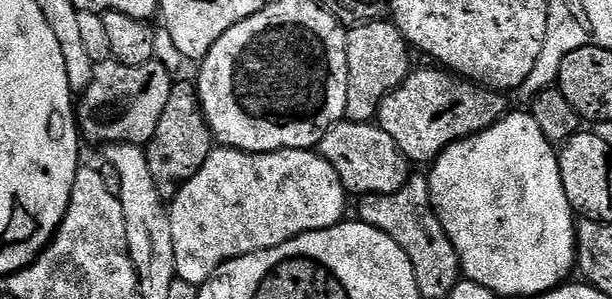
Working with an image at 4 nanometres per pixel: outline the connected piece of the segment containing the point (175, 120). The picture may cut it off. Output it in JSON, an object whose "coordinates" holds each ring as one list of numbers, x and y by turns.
{"coordinates":[[176,81,172,85,165,112,161,112,161,120,157,120,157,132,145,149,153,184,157,184,157,192,165,200,174,198,175,191,199,171,205,160,209,160,213,149,211,129,207,127,207,118,203,115,199,91,192,83,190,86,187,82]]}

